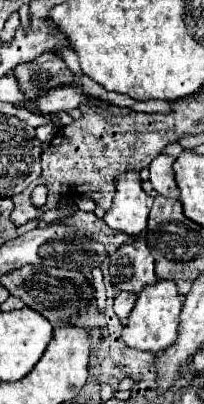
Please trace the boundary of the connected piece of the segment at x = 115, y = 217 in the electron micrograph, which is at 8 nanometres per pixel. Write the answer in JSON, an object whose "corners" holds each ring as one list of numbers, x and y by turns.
{"corners":[[129,171,117,177,117,195,103,221,115,231,123,231,129,237,137,237,147,227,151,205,153,197,143,191,139,171]]}

